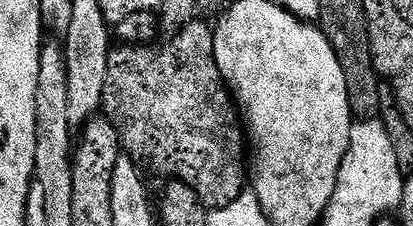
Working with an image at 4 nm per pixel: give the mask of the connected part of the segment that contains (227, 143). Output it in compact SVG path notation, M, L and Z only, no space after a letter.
M193 21L167 40L165 47L157 45L120 45L108 56L103 118L116 126L121 148L145 168L153 167L169 180L181 179L204 203L215 209L230 205L246 189L246 132L238 108L228 93L214 61L214 31L211 26Z

